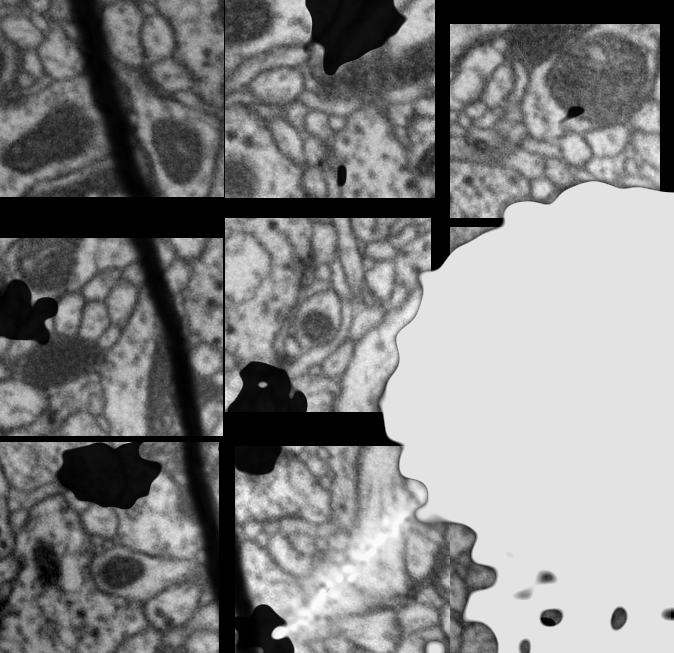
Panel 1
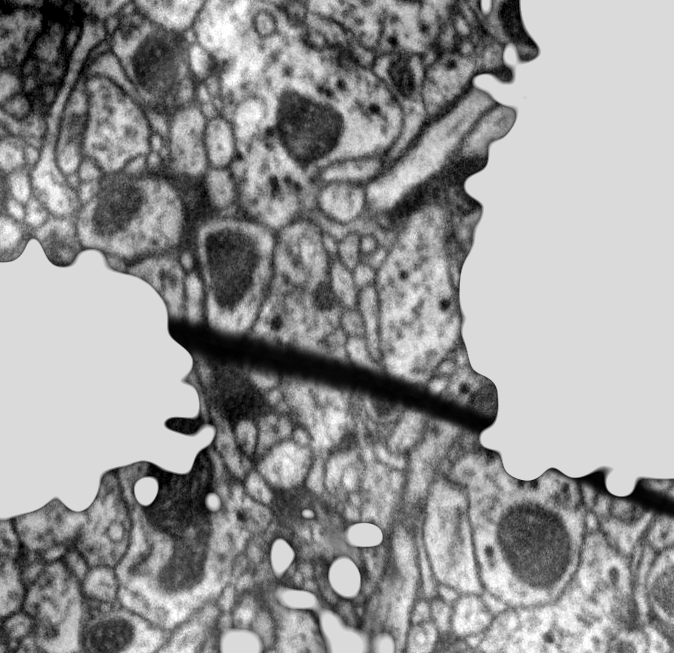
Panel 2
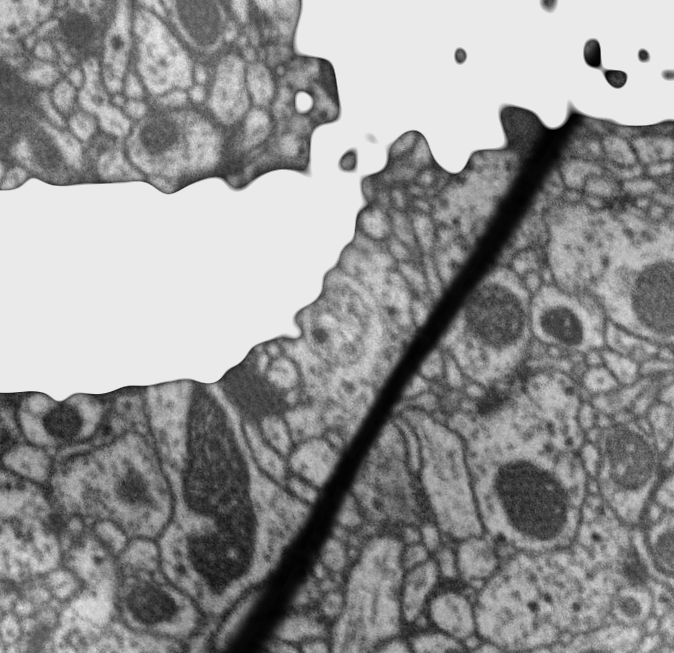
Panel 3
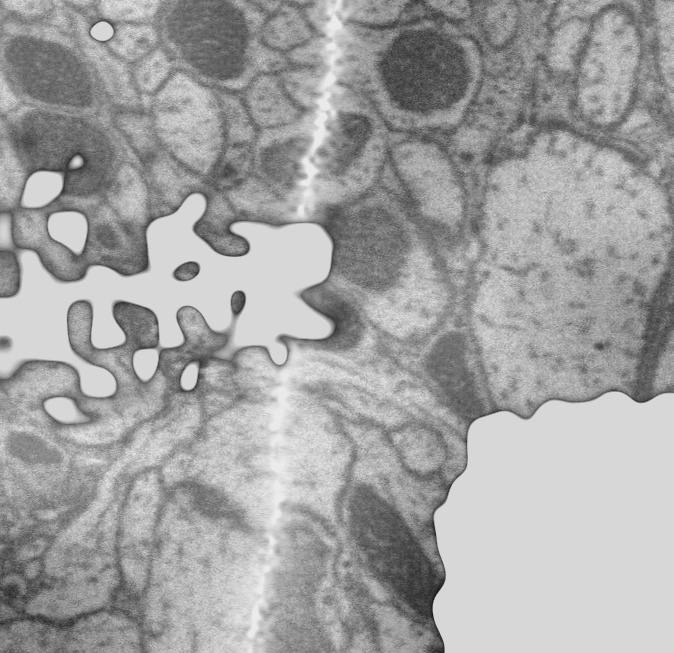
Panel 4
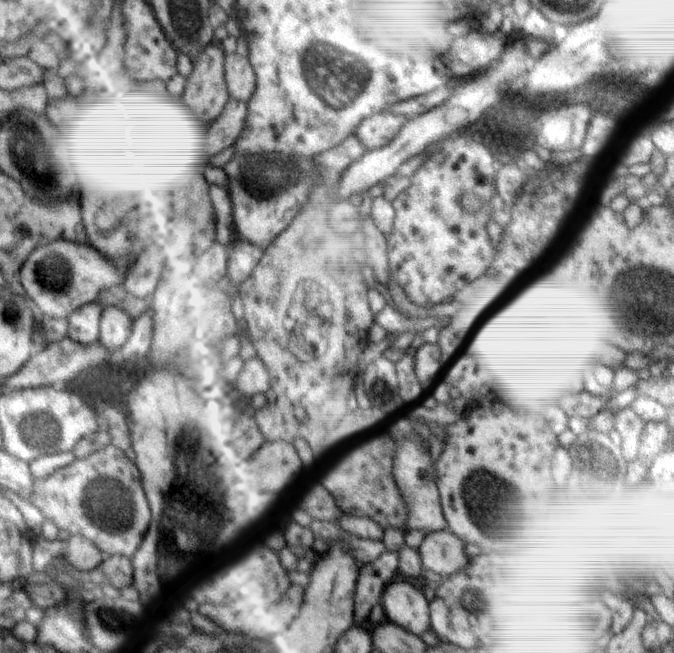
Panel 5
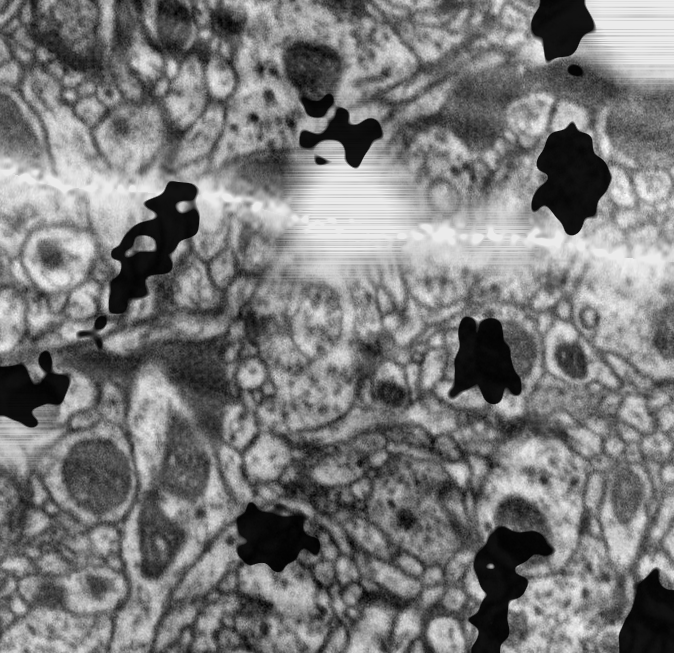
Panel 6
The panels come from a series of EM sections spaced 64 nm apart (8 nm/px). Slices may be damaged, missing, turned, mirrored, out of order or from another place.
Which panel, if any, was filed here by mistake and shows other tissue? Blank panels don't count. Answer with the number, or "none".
4

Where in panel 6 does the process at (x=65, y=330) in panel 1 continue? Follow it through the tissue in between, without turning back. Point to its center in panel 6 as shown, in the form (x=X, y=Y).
(x=83, y=305)

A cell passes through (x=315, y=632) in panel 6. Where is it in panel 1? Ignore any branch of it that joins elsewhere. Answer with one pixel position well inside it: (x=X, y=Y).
(x=267, y=593)

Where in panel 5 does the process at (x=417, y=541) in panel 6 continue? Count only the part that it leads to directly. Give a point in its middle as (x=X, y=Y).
(x=357, y=473)

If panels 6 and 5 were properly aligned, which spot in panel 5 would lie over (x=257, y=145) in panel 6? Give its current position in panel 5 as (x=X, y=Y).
(x=278, y=147)

